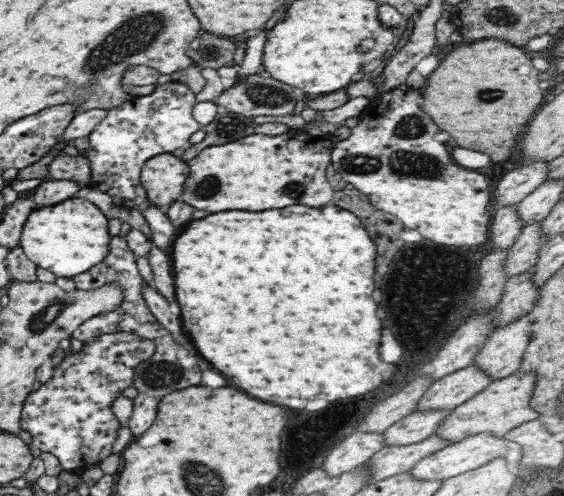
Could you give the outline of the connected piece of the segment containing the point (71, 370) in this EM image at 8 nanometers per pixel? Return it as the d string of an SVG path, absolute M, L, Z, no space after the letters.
M116 332L102 335L90 343L86 343L79 353L65 350L63 361L54 368L53 377L43 383L37 391L33 391L24 402L21 413L21 429L30 431L32 445L35 449L48 451L56 455L62 469L77 474L99 465L101 459L106 459L112 453L112 443L116 439L116 429L120 427L110 405L116 397L122 395L122 390L132 385L134 367L150 359L154 355L155 343L148 338L139 338L132 332Z

